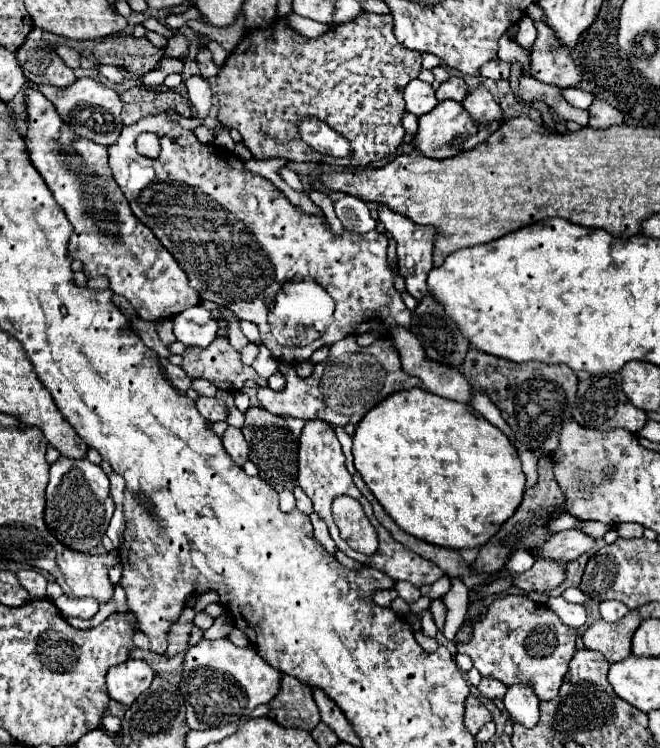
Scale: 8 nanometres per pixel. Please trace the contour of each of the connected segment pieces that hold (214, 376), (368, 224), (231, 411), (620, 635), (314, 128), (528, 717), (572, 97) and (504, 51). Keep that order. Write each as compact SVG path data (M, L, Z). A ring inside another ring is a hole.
M217 336L209 348L187 348L181 368L191 378L205 378L229 392L241 390L247 380L259 380L257 372L241 362L241 354L225 336Z
M341 196L335 202L335 214L343 222L347 232L367 234L375 228L375 220L369 214L369 206L357 196Z
M228 393L228 398L225 400L228 409L228 417L226 422L228 425L235 426L242 428L245 414L240 412L234 405L233 405L233 398L234 396Z
M631 610L619 622L597 620L583 634L583 644L585 648L601 652L609 662L625 660L631 654L631 638L643 620L641 610Z
M307 116L307 118L299 120L297 130L299 130L301 140L305 140L313 150L317 150L321 154L331 154L331 156L339 156L339 158L353 154L351 142L345 136L341 136L339 132L335 132L333 128L329 128L329 124L321 122L319 118Z
M509 686L503 704L513 724L533 728L539 722L539 700L529 686Z
M565 88L563 96L575 108L589 108L591 102L593 102L593 98L595 98L593 94L589 94L589 92L581 90L581 88Z
M503 36L499 40L499 58L503 58L509 64L521 64L521 68L527 68L527 64L531 64L531 50Z

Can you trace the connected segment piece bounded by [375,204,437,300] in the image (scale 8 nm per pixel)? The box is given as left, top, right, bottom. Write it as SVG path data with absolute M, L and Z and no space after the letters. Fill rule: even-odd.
M375 204L375 208L379 212L379 220L385 224L385 228L391 232L391 236L397 242L397 258L399 258L397 268L399 268L399 274L405 278L407 292L415 300L421 300L427 294L427 274L433 268L433 244L435 244L437 228L433 228L433 226L419 226L413 220L409 220L407 216L401 216L401 214L393 212L385 204Z

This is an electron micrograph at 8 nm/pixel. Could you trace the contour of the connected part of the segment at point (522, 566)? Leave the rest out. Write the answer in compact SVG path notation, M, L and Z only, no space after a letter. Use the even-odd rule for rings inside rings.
M515 552L511 558L509 558L509 564L505 566L505 570L509 572L525 572L533 566L533 556L529 552Z

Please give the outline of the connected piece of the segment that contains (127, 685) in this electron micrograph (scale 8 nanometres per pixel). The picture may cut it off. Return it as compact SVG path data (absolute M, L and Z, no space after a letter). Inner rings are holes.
M127 660L107 672L107 692L113 700L131 706L149 686L155 672L145 660Z

